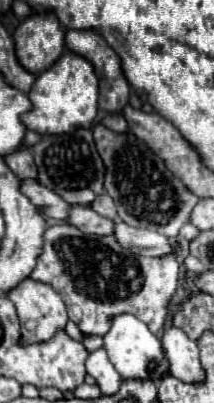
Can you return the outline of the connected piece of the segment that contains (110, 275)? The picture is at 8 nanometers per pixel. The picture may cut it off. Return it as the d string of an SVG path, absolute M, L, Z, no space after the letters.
M72 224L48 226L44 232L42 254L30 278L50 284L64 300L70 320L78 324L84 334L104 336L110 328L110 316L130 312L142 320L152 332L160 332L166 318L170 318L170 298L174 298L180 264L174 254L160 258L134 256L122 248L114 236L90 236Z

